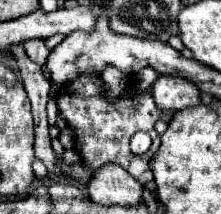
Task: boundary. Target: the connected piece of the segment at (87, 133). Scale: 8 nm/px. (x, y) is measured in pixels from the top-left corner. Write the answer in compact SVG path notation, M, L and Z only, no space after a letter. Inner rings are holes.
M83 74L75 82L61 86L61 90L57 92L57 106L59 106L59 112L67 118L67 124L75 130L75 146L81 154L85 168L95 172L101 166L115 162L115 164L123 166L143 186L153 180L153 172L149 170L149 160L153 158L153 154L159 148L159 134L155 130L155 122L157 120L169 122L173 114L161 114L161 110L157 110L153 98L151 98L151 92L137 94L133 80L131 80L129 92L119 102L109 104L103 98L103 82L101 82L99 74ZM139 130L147 132L153 138L149 152L145 152L143 156L137 156L129 150L129 140Z

